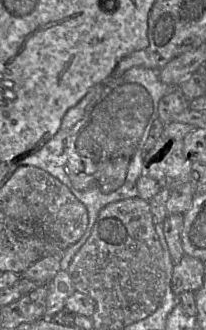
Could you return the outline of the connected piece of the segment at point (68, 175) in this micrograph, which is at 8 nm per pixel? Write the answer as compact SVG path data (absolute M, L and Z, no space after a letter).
M132 67L119 77L108 77L93 86L87 94L64 115L57 133L32 155L25 158L21 166L30 166L44 171L63 183L85 206L88 224L82 237L68 247L60 256L60 270L67 271L78 250L91 235L99 212L106 205L138 197L136 182L144 172L143 146L153 121L158 118L160 99L176 87L161 82L159 70Z

